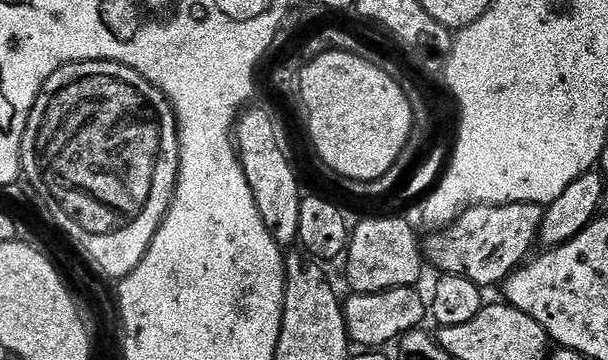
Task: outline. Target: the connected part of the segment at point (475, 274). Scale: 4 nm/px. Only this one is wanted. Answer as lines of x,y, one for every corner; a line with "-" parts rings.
508,202
505,206
472,206
468,210
461,210
450,226
429,233
432,235
428,242
426,238
427,261
431,265
433,262
440,274
466,276
466,280
481,288
499,287
533,253
532,245
537,245
540,237
544,212
545,207
539,202

